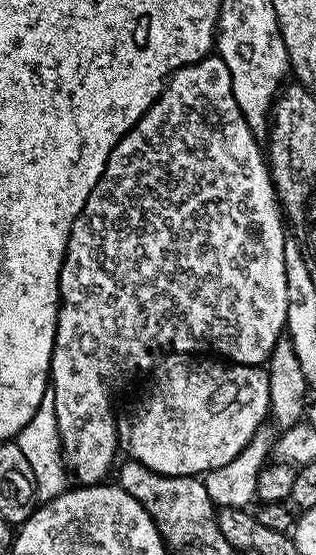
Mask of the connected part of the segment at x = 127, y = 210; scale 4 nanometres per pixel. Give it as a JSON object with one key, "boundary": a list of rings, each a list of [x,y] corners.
{"boundary":[[[210,54],[199,62],[178,68],[169,77],[165,89],[139,118],[139,122],[111,150],[95,190],[87,198],[69,231],[69,245],[65,261],[61,264],[61,299],[57,310],[57,333],[53,343],[53,357],[49,363],[51,391],[55,398],[55,422],[59,426],[59,438],[63,459],[78,485],[100,484],[106,479],[113,464],[113,451],[119,448],[119,428],[113,425],[113,395],[117,388],[140,372],[152,373],[163,354],[216,354],[235,364],[261,366],[268,361],[277,340],[286,331],[287,274],[285,273],[285,242],[287,230],[273,190],[269,168],[258,137],[241,117],[239,106],[233,97],[231,74],[220,56]]]}

